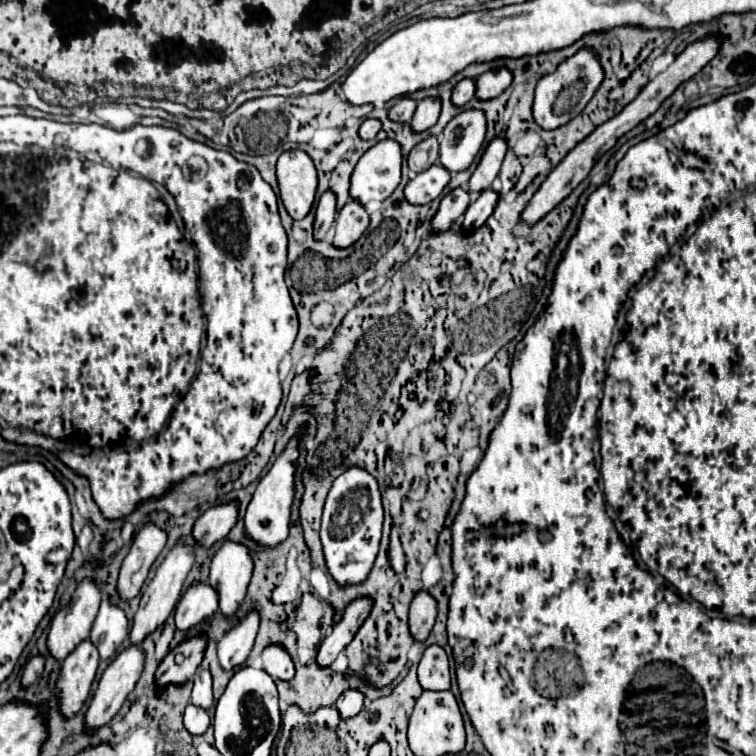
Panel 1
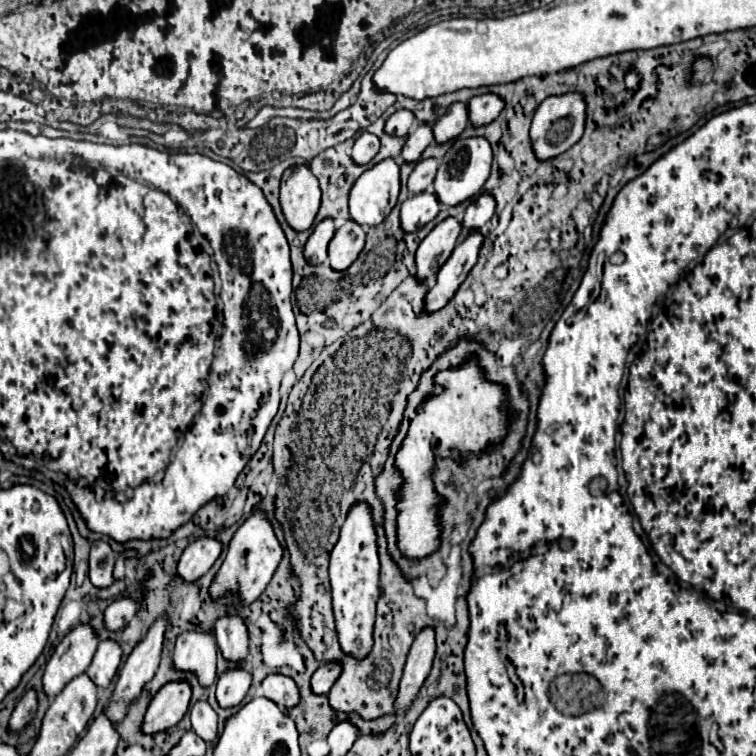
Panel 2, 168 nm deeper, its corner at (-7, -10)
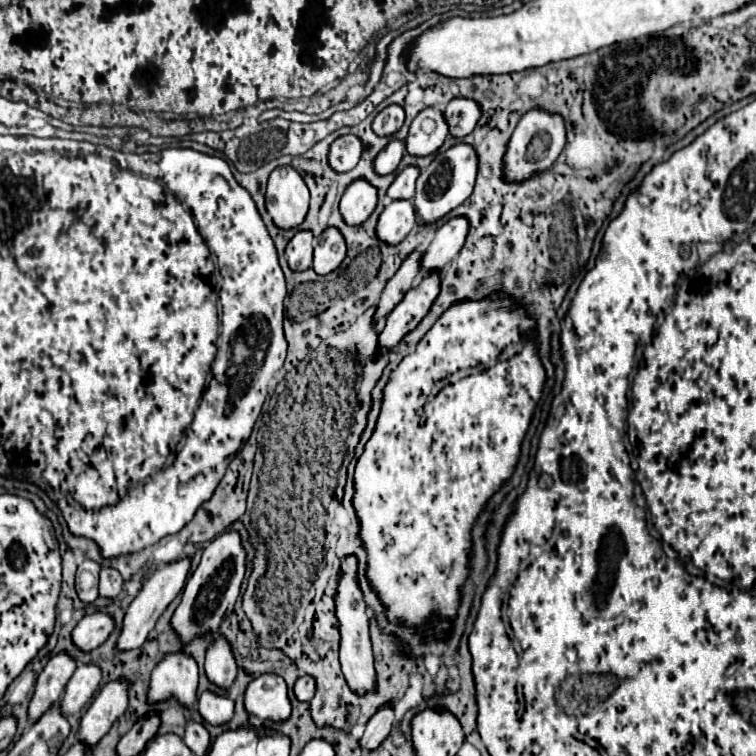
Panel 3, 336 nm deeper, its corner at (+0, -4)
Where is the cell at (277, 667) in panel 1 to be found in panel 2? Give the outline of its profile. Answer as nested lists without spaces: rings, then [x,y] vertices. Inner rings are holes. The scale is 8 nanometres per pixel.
[[[268,675],[262,681],[262,695],[266,699],[272,699],[278,707],[286,707],[286,709],[296,707],[300,701],[296,683],[284,675]]]

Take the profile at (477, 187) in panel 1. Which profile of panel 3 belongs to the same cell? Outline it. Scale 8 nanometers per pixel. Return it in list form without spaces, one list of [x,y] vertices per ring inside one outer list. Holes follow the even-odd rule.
[[[459,215],[449,219],[435,235],[431,245],[427,247],[421,267],[425,273],[433,269],[443,269],[465,245],[465,237],[469,233],[469,221],[467,217]]]

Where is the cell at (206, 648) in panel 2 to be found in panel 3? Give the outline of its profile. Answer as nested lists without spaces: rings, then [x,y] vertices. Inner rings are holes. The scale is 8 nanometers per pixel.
[[[185,651],[167,653],[151,673],[149,701],[165,701],[173,695],[181,705],[191,709],[197,701],[197,683],[197,661]]]

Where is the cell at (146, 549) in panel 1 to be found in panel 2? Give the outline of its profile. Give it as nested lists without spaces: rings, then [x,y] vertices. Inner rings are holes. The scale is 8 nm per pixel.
[[[130,597],[116,599],[104,611],[104,627],[108,631],[120,631],[122,627],[126,627],[130,623],[130,619],[136,615],[136,611],[138,611],[138,603],[134,599],[130,599]]]

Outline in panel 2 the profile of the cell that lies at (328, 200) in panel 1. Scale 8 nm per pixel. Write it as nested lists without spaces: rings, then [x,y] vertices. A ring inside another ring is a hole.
[[[332,219],[320,221],[304,245],[304,259],[308,259],[308,263],[312,263],[312,265],[324,263],[328,257],[326,251],[328,251],[328,243],[330,243],[332,235],[334,235]]]

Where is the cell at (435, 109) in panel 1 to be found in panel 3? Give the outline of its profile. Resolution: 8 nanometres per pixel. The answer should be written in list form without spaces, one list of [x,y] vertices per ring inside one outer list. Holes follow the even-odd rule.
[[[391,139],[387,143],[387,147],[375,159],[377,173],[381,173],[381,175],[393,173],[397,169],[397,165],[401,163],[403,155],[405,155],[405,141],[403,139]]]

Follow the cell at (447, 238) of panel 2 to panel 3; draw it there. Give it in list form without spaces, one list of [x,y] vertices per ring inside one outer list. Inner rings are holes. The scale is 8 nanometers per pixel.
[[[415,249],[415,251],[411,251],[407,255],[407,259],[401,263],[399,271],[387,283],[387,287],[385,287],[385,291],[383,291],[381,299],[379,299],[377,317],[385,319],[395,309],[395,305],[401,301],[401,297],[411,289],[413,281],[421,273],[421,259],[423,259],[423,251],[419,251],[419,249]]]

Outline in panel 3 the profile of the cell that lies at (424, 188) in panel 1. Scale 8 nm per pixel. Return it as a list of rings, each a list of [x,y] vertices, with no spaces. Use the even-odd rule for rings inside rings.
[[[397,199],[391,201],[381,213],[377,221],[377,237],[381,237],[381,241],[389,241],[389,245],[395,245],[397,241],[403,241],[415,225],[417,211],[413,203],[409,199]]]

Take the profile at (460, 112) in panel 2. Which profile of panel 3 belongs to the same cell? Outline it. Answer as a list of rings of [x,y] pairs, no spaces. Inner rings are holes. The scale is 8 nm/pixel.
[[[433,107],[423,109],[411,123],[407,135],[407,153],[417,157],[437,153],[447,135],[449,135],[449,125],[443,113]]]

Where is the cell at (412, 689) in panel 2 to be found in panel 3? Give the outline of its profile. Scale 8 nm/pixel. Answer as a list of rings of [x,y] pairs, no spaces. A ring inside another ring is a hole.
[[[387,701],[387,703],[383,703],[383,707],[371,717],[371,721],[367,723],[367,729],[365,729],[363,737],[361,737],[361,747],[363,747],[363,751],[371,751],[371,749],[379,747],[381,741],[389,735],[393,721],[395,721],[393,703]]]

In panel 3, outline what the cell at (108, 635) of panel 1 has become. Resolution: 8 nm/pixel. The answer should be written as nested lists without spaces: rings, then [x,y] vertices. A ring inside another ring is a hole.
[[[95,663],[79,665],[69,679],[65,693],[61,697],[61,709],[65,709],[67,717],[77,715],[85,705],[91,701],[93,693],[99,689],[101,683],[101,667]]]

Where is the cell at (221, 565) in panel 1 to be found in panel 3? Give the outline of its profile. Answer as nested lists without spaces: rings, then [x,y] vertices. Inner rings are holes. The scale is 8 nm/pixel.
[[[227,637],[215,639],[207,649],[205,659],[205,675],[219,687],[231,687],[237,677],[237,663]]]

